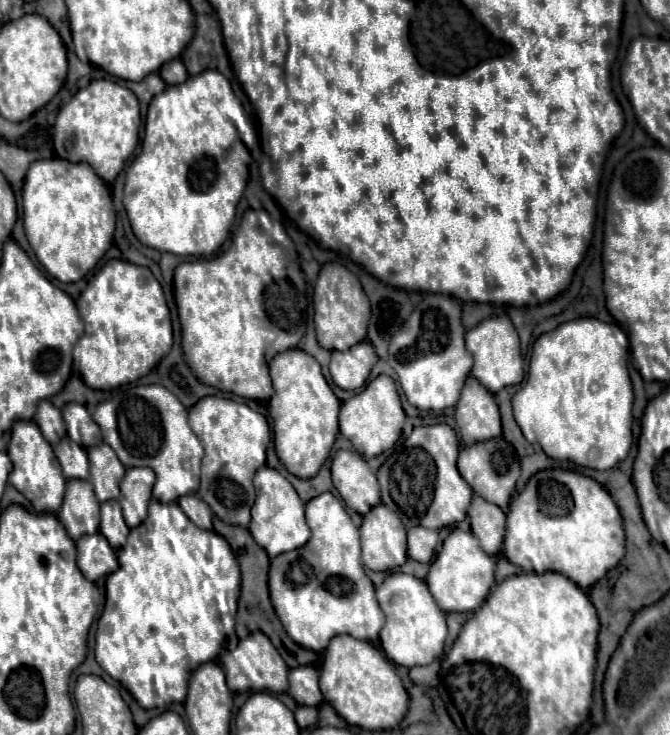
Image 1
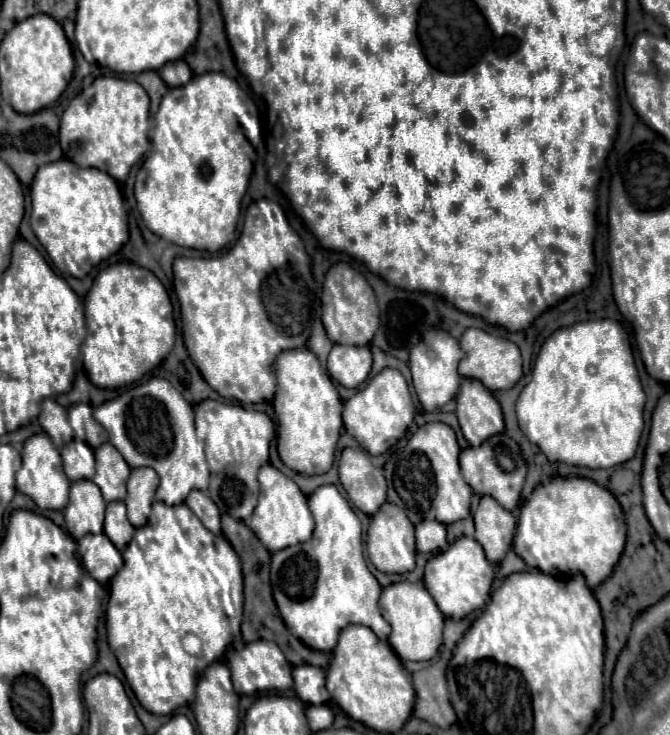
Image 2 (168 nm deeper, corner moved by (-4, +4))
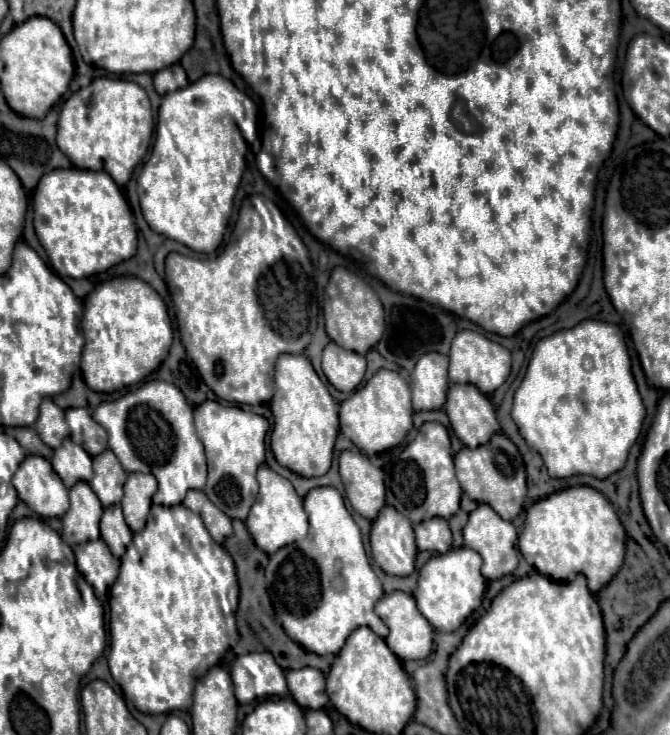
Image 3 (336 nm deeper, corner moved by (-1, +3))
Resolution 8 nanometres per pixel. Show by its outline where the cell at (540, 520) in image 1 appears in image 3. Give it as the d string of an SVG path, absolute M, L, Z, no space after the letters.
M574 486L556 494L550 494L544 500L538 500L526 512L526 524L518 538L518 550L522 552L524 560L534 566L540 574L550 576L554 580L572 580L576 574L584 574L588 580L590 592L598 592L606 586L614 574L620 570L624 560L624 544L626 532L618 520L614 506L594 488L590 486Z

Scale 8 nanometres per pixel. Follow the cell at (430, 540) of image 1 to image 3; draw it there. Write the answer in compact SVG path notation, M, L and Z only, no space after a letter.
M432 518L432 520L420 522L414 526L414 532L416 532L418 550L446 554L452 546L452 532L450 532L448 520L444 518Z

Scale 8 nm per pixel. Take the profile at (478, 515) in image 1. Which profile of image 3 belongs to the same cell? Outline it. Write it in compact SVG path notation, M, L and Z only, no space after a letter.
M478 504L474 512L470 512L470 520L464 526L464 546L476 550L484 564L482 564L482 574L486 580L498 580L506 574L512 574L518 566L518 556L516 556L516 526L508 520L502 520L490 506Z

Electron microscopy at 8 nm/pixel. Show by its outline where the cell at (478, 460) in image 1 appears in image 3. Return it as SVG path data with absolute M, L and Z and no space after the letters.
M494 434L490 442L470 450L462 448L456 456L456 478L474 502L482 502L494 508L494 512L504 520L514 520L524 506L526 500L526 472L524 462L520 460L520 452L510 438L504 434Z

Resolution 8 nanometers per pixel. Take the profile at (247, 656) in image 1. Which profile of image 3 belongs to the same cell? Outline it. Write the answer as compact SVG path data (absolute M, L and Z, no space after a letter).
M252 652L238 656L232 665L234 694L240 704L254 698L284 696L288 692L284 670L274 662L270 652Z

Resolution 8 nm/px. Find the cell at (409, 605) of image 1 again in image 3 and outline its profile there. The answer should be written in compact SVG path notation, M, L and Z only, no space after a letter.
M404 592L386 594L376 604L376 614L390 628L390 634L386 636L386 644L400 660L424 660L430 654L434 630L432 626L428 626L428 620L418 612L416 602L410 594L404 594Z

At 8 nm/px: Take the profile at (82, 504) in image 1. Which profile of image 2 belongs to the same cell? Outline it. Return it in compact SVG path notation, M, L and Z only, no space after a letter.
M75 481L69 489L69 505L65 507L65 529L73 539L87 533L103 533L105 501L93 481Z

